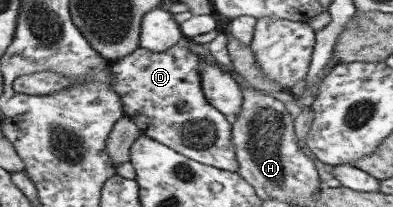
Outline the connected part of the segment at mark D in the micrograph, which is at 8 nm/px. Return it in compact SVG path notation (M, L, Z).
M183 39L162 52L152 52L147 48L140 47L128 56L109 60L113 74L112 92L116 92L120 96L126 116L138 125L142 134L173 148L176 152L182 153L192 160L214 168L237 172L239 162L232 142L232 120L211 106L209 100L206 100L204 92L202 92L201 74L199 73L200 57L190 51L188 43L189 39Z

